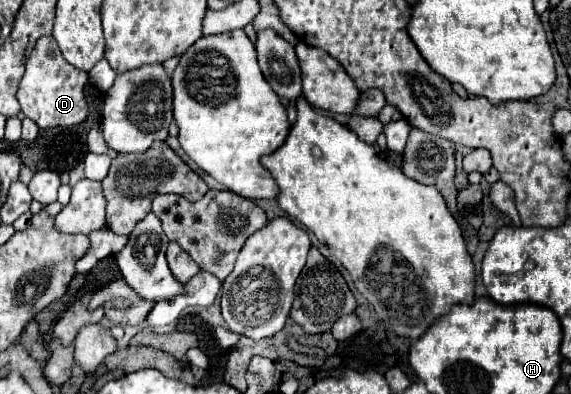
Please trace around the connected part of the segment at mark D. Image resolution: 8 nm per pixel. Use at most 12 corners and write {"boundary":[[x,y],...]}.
{"boundary":[[52,36],[36,42],[18,88],[40,128],[88,116],[88,72]]}

